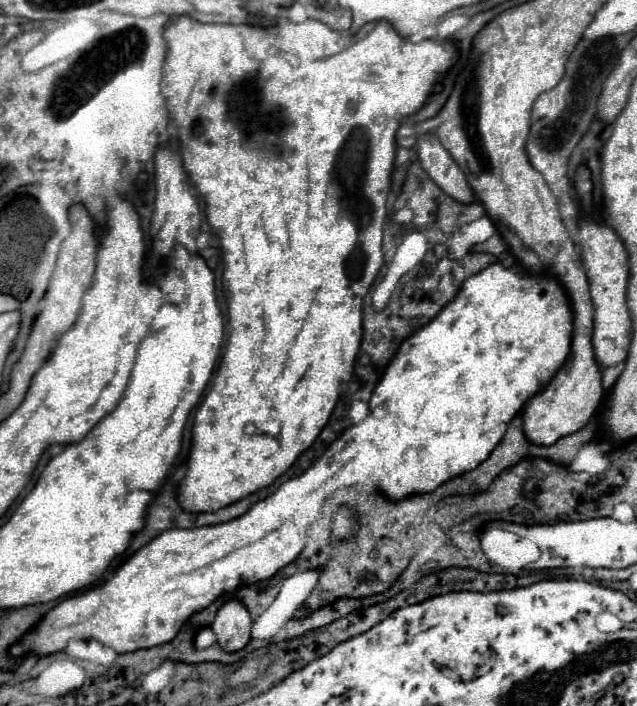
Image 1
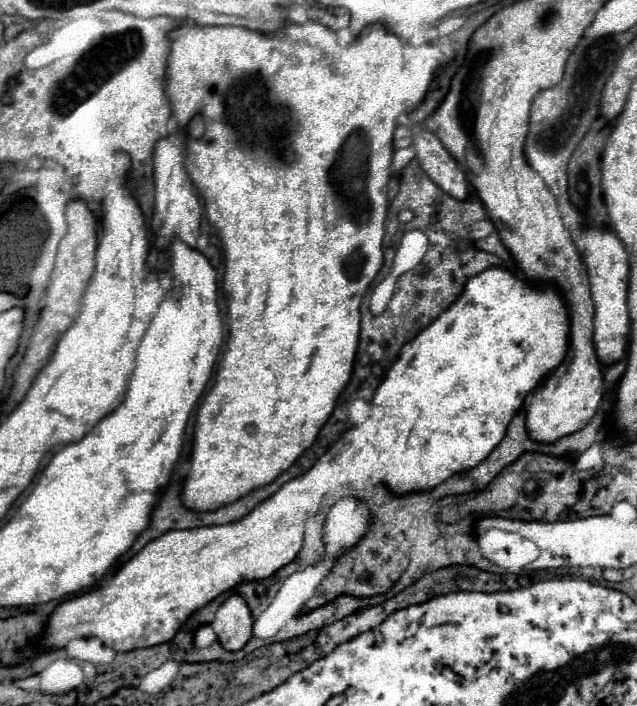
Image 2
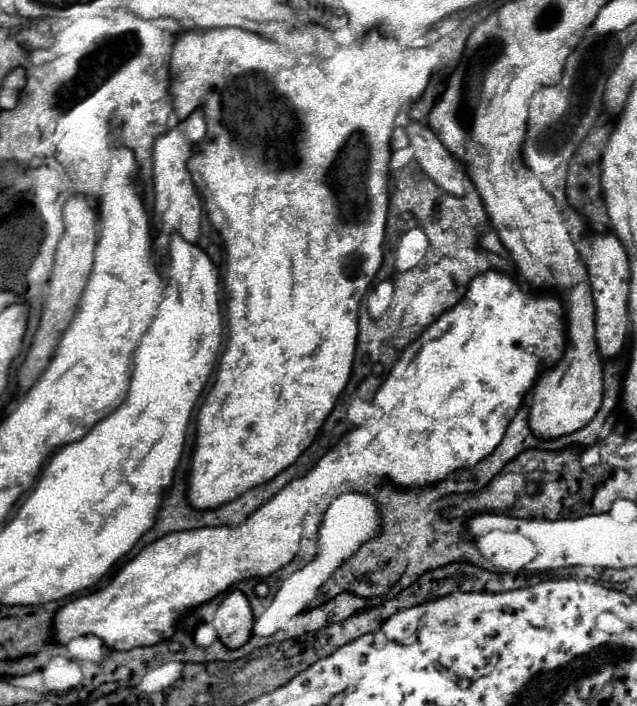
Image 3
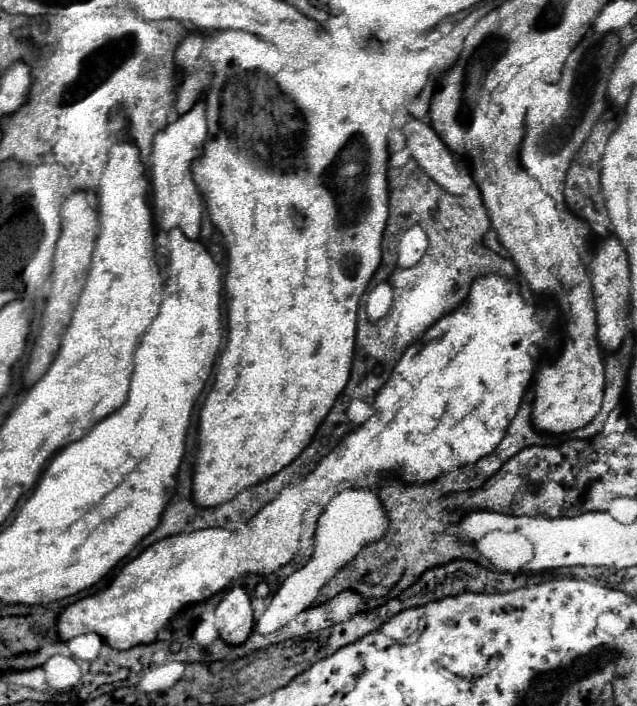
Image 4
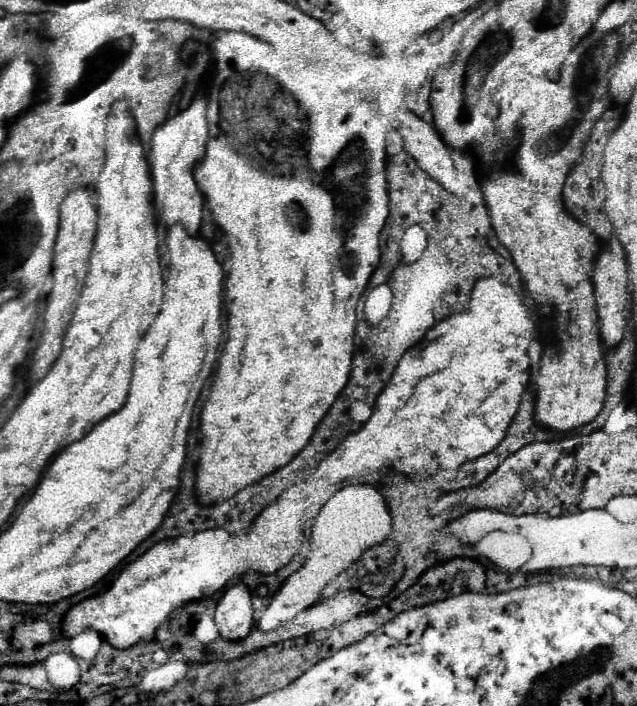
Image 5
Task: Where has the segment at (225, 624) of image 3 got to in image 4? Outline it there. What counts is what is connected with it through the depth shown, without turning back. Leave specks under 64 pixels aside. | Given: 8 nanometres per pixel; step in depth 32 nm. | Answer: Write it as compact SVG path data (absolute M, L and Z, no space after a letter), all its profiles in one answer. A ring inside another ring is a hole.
M234 586L216 608L216 630L228 644L242 644L254 632L254 614L244 588Z

